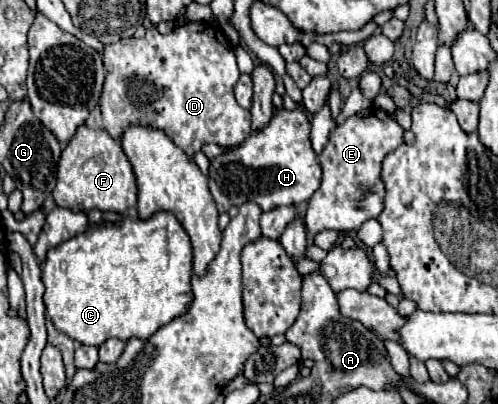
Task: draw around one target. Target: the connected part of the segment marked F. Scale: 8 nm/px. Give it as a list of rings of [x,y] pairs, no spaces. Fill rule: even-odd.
[[[82,124],[74,138],[68,142],[68,146],[62,150],[60,162],[58,162],[58,172],[56,172],[56,188],[54,188],[54,202],[62,208],[68,208],[72,212],[88,212],[92,208],[98,210],[112,210],[118,214],[124,214],[132,208],[136,208],[136,176],[132,170],[130,160],[126,158],[122,146],[118,140],[114,140],[106,130],[100,128],[88,128],[86,124]]]

